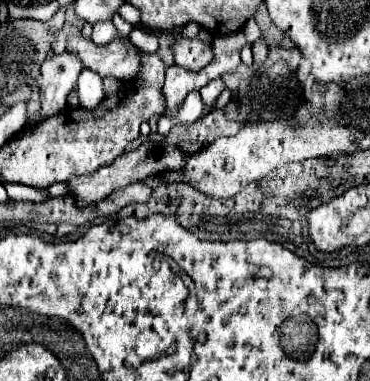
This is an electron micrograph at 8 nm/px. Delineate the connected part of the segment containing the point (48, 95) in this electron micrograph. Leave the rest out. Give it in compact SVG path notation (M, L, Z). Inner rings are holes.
M69 53L47 57L41 63L41 111L27 121L27 129L65 109L67 93L77 85L81 69L81 61Z

